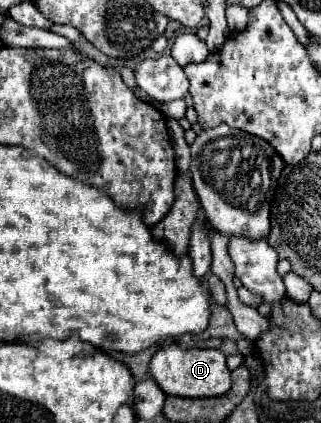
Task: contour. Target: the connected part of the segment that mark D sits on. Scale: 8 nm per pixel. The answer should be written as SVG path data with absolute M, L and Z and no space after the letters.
M179 345L161 347L151 357L149 373L167 395L177 397L219 397L231 389L225 353L219 349L181 349Z

